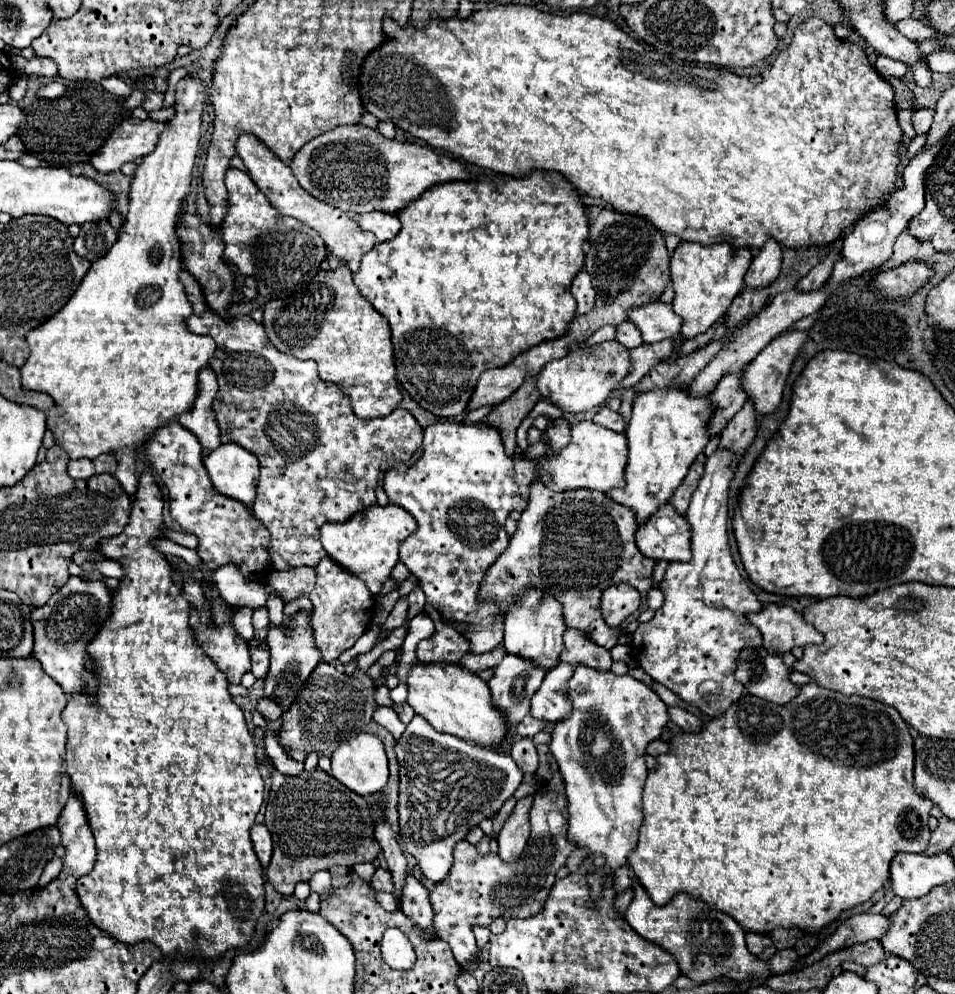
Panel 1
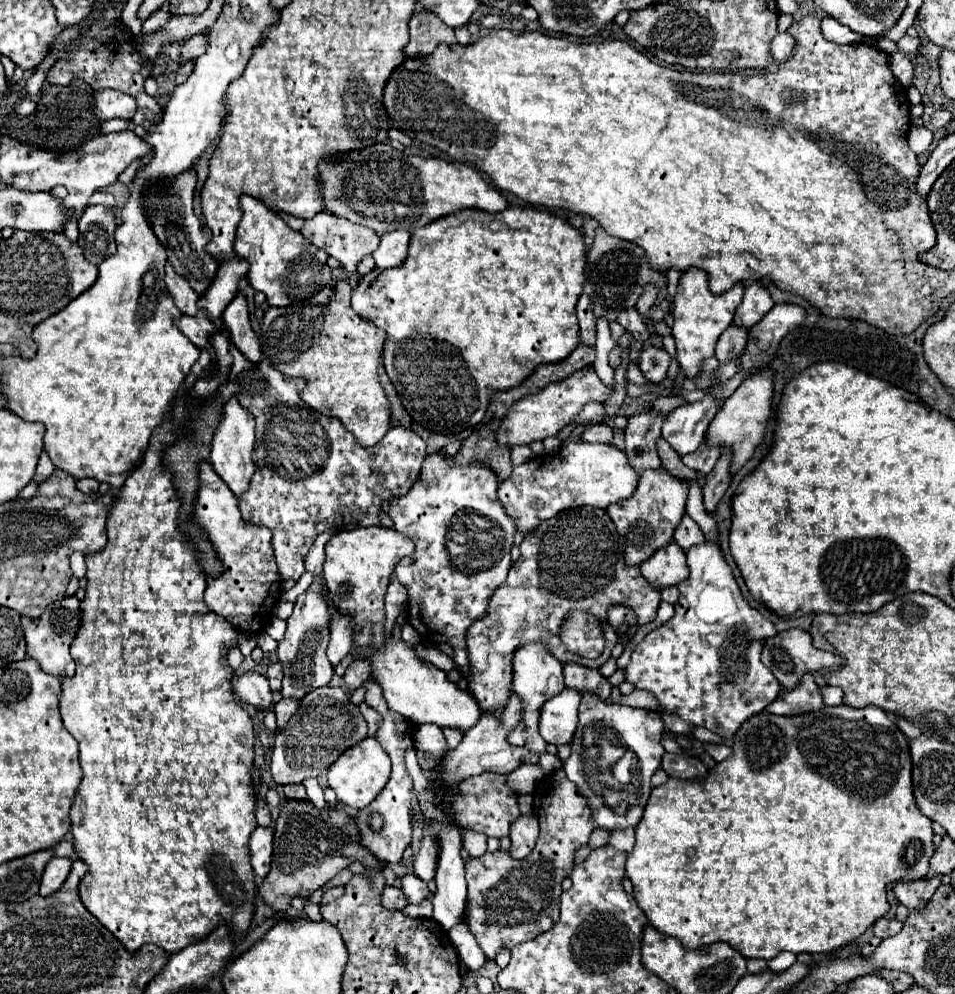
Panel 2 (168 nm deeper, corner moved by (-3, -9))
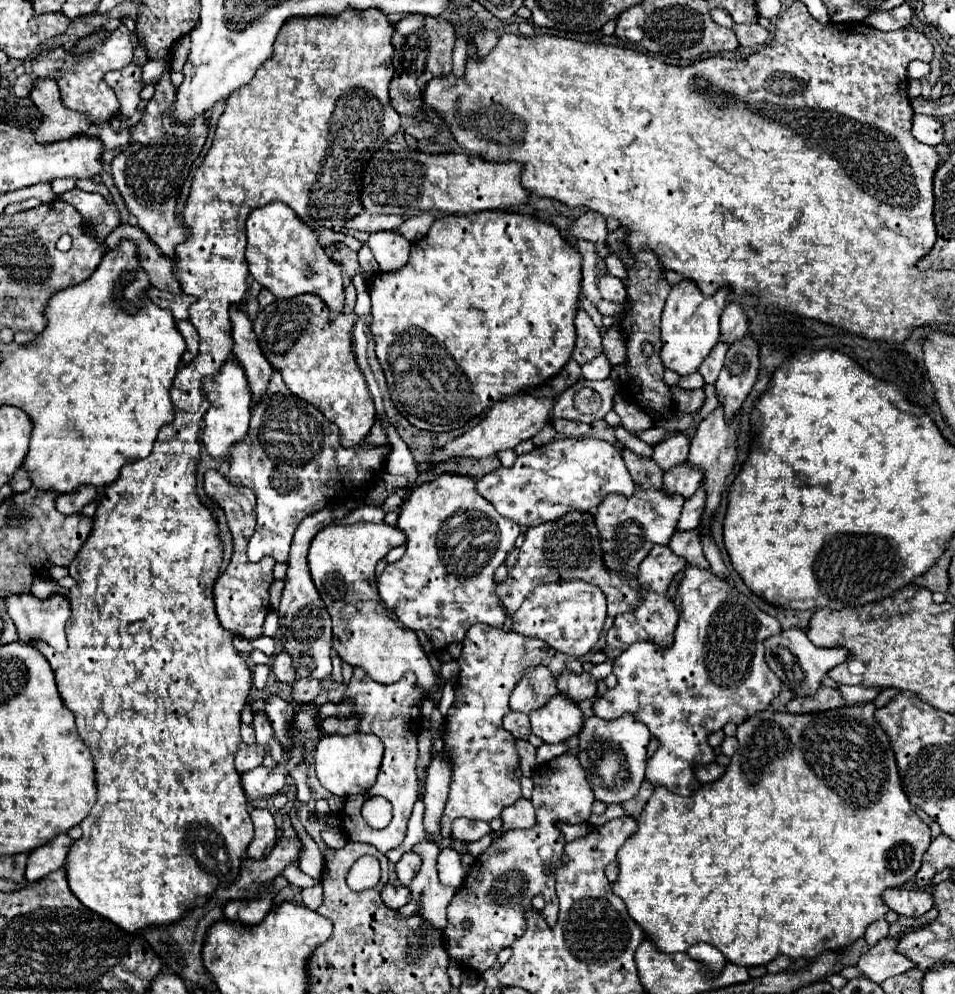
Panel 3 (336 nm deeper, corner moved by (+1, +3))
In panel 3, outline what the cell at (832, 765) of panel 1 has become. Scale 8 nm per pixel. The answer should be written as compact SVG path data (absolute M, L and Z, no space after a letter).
M845 705L839 709L801 715L765 709L737 727L737 739L739 751L731 757L725 773L711 783L703 783L689 797L681 797L667 787L653 789L651 799L637 819L637 831L623 843L617 853L619 877L613 883L613 893L617 893L625 901L629 915L665 953L687 951L693 943L705 941L715 945L727 961L741 967L755 967L767 965L779 953L785 953L791 959L815 959L825 949L843 949L845 945L851 945L855 939L863 937L869 923L885 917L889 907L883 905L883 891L887 887L899 887L915 877L921 867L921 857L931 845L929 825L921 821L907 795L903 793L891 739L875 721L875 705Z

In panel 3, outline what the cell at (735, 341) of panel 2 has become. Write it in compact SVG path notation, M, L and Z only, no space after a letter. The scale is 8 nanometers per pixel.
M719 341L719 343L711 349L711 353L705 357L705 361L701 363L699 373L703 375L705 383L715 383L715 381L717 381L719 371L721 371L721 367L723 367L723 359L725 359L727 349L729 349L729 345L727 345L725 341Z

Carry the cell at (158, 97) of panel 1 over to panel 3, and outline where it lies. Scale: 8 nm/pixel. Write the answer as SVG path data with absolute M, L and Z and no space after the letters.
M131 63L129 67L125 69L119 69L119 71L109 71L105 73L105 83L109 87L113 87L113 91L117 93L119 101L121 101L121 115L129 117L135 113L141 97L141 89L143 89L143 79L141 79L141 67Z

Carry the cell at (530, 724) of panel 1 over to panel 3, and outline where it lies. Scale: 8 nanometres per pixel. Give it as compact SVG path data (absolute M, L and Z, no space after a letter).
M507 713L503 717L503 727L507 731L511 731L511 735L515 739L529 739L531 735L531 727L529 727L529 717L523 713Z

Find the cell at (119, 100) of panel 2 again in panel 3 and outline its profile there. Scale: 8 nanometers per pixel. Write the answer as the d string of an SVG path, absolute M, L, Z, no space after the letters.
M123 19L121 25L111 33L111 37L103 43L97 45L91 53L87 55L71 55L63 47L51 49L47 53L41 53L33 61L33 75L35 77L53 77L57 79L59 91L61 91L61 101L69 109L77 109L81 113L87 113L93 123L107 123L119 113L119 99L115 91L103 81L105 73L109 71L123 69L132 63L133 45L131 42L131 33L125 27Z

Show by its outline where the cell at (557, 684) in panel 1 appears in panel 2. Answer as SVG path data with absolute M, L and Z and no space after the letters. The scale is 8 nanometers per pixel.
M563 689L563 693L551 697L541 711L539 731L541 737L551 745L571 743L577 727L577 709L581 695L575 689Z

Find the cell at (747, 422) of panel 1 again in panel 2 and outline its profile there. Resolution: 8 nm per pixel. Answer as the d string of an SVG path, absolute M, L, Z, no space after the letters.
M723 453L715 465L715 469L705 477L705 485L703 485L703 505L705 511L709 515L713 515L713 511L717 509L717 503L721 501L721 497L725 495L731 477L729 477L729 463L731 463L731 453Z

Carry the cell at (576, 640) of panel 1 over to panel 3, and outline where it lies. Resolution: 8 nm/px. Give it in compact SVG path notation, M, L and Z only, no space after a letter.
M565 669L559 679L557 679L557 687L561 693L567 693L567 697L571 697L573 701L583 701L583 699L589 699L597 693L597 681L591 673L573 673L569 669Z

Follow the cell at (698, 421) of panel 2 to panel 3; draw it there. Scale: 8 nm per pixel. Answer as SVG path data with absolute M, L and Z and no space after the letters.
M675 433L671 437L665 437L663 441L659 441L653 447L653 457L655 461L659 461L659 465L663 465L663 471L671 469L673 465L679 465L687 459L689 453L689 437L685 433Z

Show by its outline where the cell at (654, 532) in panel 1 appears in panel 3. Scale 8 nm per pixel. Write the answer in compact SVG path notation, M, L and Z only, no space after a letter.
M655 545L651 549L651 553L645 557L645 561L639 565L639 571L637 571L643 603L639 605L639 609L621 613L615 617L615 623L607 633L607 645L603 649L607 653L607 659L619 657L635 641L655 641L663 647L667 647L671 643L673 631L677 625L677 611L673 607L673 601L665 595L665 591L667 591L673 575L679 573L685 567L685 563L687 561L683 557L675 555L667 545Z

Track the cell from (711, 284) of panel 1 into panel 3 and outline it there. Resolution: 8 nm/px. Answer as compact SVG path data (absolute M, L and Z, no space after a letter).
M683 279L681 283L671 287L661 317L661 339L663 339L661 361L667 369L679 375L689 375L699 369L703 359L709 355L709 351L715 347L715 343L721 337L719 317L727 305L727 293L729 287L721 287L715 295L705 297L697 287L697 283L691 279Z

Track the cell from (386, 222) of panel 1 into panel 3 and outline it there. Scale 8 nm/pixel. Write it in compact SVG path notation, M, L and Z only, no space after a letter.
M397 231L371 233L367 239L367 245L373 251L381 271L395 271L403 267L409 259L411 243Z

